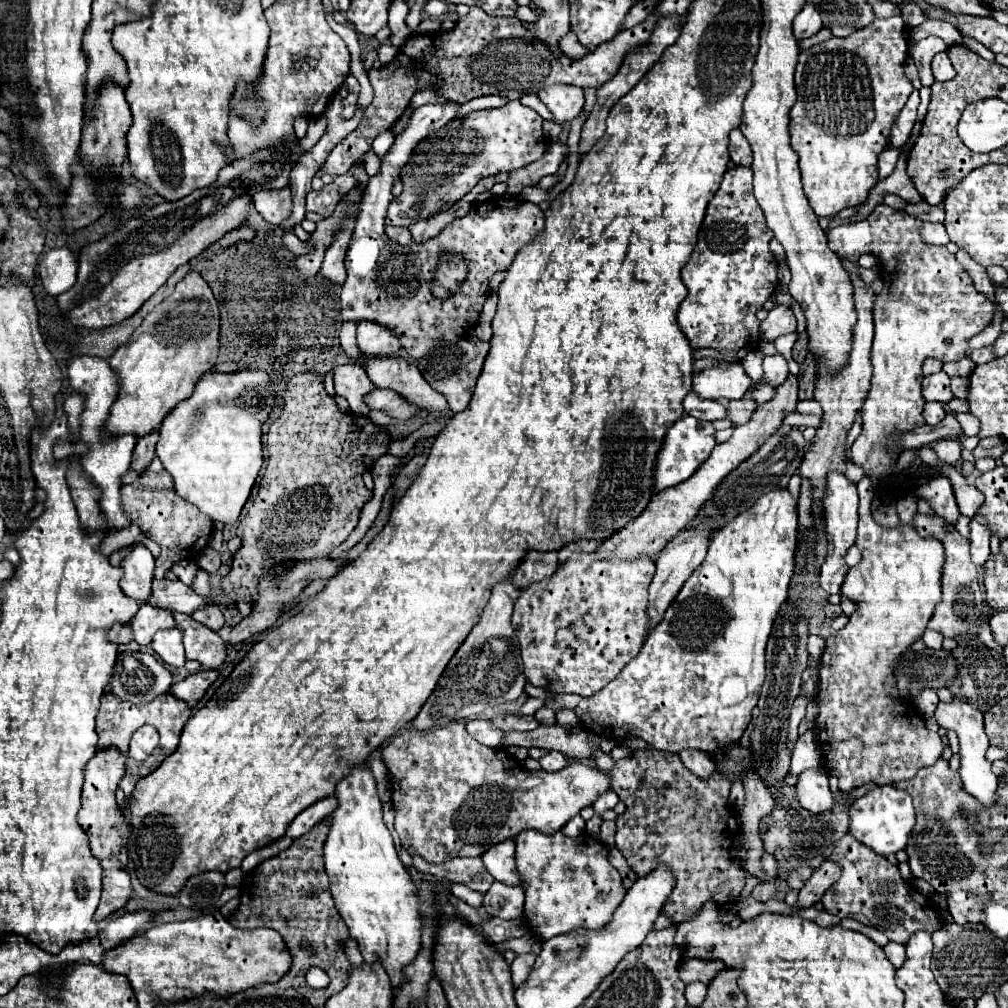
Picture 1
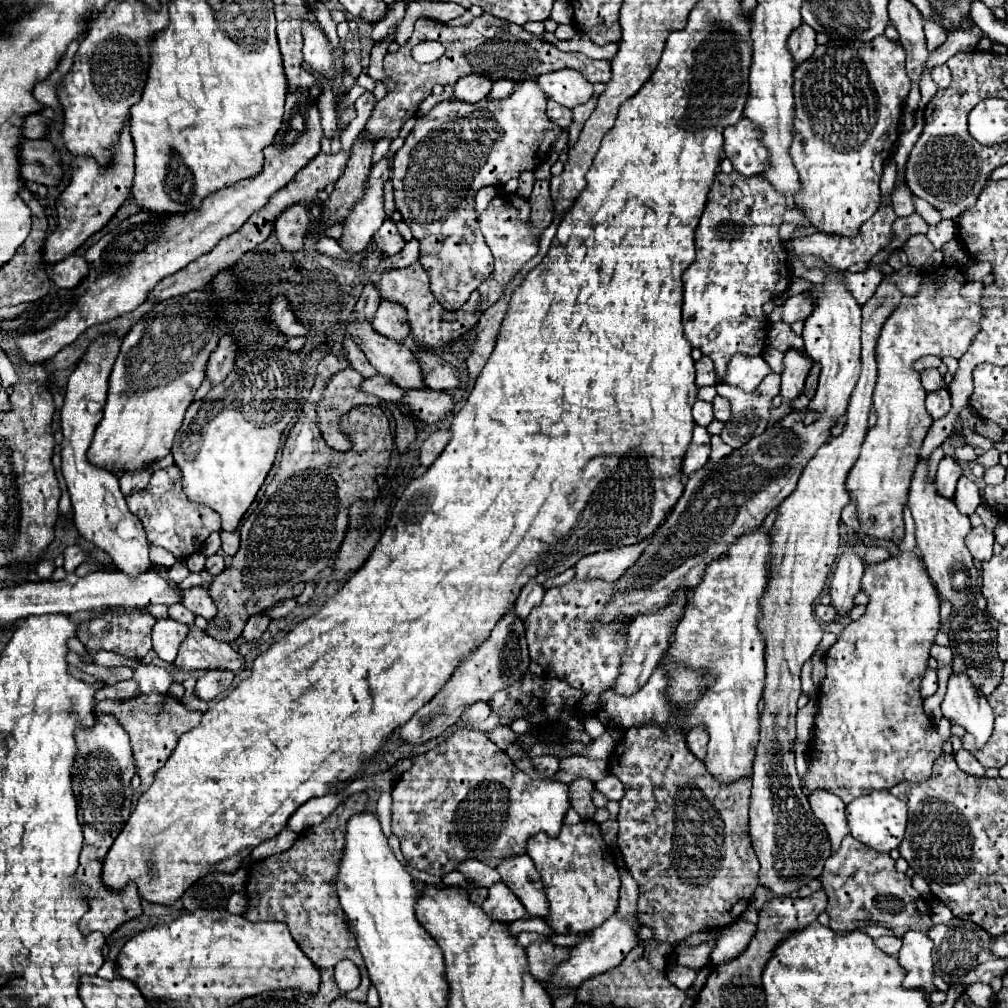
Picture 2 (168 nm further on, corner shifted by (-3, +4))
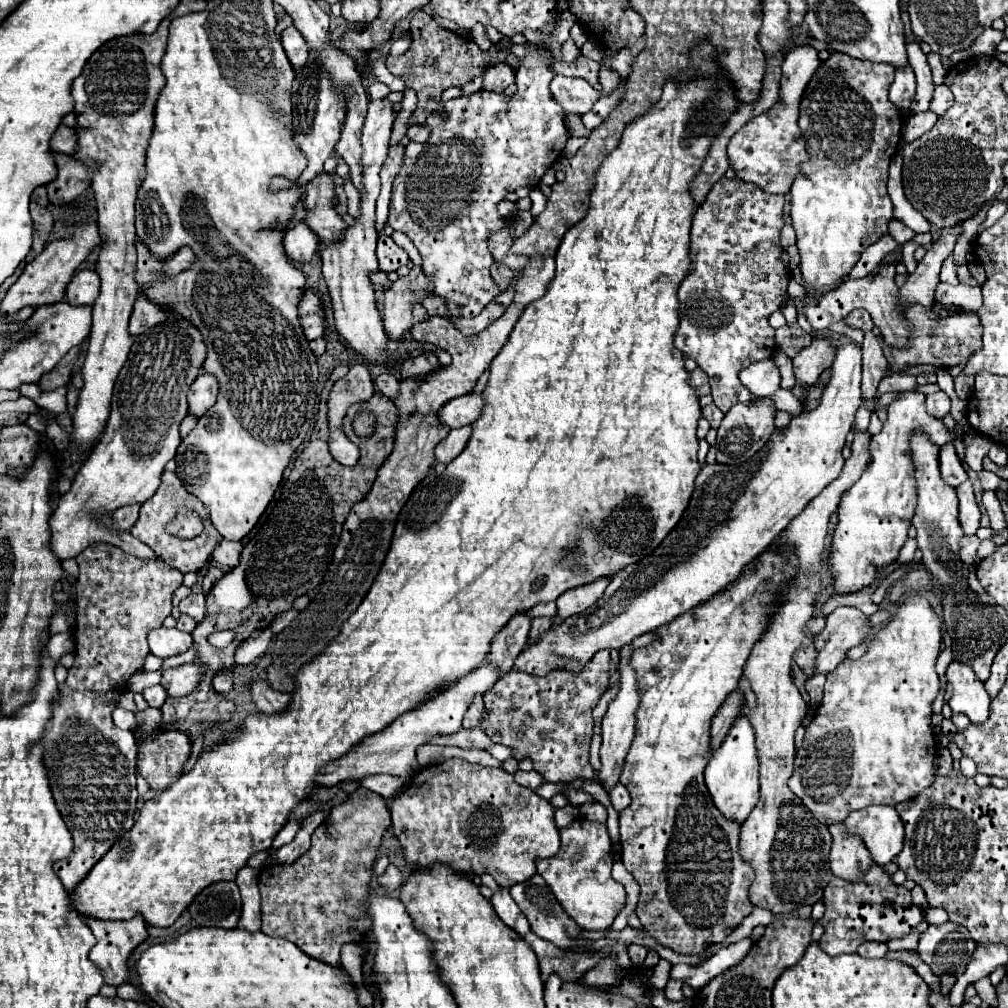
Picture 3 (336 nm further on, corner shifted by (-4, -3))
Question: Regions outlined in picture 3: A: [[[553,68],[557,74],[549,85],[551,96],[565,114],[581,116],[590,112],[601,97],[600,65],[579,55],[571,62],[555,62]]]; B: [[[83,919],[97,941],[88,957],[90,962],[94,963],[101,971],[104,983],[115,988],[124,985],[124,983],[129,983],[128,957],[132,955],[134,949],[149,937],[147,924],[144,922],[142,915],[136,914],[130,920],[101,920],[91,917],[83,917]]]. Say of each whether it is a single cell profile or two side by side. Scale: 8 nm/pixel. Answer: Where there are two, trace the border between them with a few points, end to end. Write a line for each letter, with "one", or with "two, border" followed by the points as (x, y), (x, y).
A: two, border (557, 74), (581, 77), (601, 91)
B: one

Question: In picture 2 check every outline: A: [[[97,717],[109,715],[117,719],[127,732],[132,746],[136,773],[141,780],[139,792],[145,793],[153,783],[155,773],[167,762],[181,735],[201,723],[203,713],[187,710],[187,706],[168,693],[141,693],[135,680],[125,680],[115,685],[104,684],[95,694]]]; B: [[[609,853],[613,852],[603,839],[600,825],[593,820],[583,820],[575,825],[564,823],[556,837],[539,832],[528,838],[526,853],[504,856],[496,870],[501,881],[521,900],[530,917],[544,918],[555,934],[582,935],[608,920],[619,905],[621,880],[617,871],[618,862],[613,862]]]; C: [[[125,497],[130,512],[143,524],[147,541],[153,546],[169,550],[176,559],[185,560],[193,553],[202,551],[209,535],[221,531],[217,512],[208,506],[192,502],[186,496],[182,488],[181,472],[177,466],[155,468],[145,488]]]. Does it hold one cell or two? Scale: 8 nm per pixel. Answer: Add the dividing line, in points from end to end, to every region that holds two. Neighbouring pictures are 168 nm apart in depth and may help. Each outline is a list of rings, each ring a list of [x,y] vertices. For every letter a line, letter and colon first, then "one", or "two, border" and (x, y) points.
A: two, border (141, 693), (125, 699), (108, 698), (96, 702)
B: two, border (526, 852), (540, 876), (546, 896), (547, 913), (544, 917)
C: one

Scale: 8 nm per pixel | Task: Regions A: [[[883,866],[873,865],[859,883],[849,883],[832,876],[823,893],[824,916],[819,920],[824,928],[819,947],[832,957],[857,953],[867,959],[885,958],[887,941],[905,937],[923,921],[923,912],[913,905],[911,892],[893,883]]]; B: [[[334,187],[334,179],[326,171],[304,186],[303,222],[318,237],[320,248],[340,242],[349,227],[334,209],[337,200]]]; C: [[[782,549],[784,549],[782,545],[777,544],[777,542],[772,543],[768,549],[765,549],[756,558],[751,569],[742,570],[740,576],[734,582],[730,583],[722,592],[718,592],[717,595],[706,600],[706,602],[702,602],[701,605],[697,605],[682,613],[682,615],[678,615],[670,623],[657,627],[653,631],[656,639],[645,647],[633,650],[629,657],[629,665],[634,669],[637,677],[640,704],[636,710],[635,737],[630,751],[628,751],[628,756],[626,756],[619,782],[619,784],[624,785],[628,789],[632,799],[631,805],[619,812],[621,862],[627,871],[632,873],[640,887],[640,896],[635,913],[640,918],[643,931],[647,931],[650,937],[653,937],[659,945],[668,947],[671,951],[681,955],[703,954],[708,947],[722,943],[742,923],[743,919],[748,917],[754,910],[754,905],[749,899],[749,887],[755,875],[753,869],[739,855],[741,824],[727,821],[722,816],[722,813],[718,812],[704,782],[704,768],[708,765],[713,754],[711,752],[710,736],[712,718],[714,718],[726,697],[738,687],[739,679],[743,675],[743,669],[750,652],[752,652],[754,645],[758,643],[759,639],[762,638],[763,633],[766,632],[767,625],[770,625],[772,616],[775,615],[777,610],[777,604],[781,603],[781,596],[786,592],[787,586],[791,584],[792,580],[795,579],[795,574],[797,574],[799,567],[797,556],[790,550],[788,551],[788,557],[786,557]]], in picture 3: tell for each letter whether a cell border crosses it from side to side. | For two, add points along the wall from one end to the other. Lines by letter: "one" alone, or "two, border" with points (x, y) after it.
A: two, border (886, 943), (878, 940), (866, 940), (857, 947), (855, 952)
B: one
C: one

